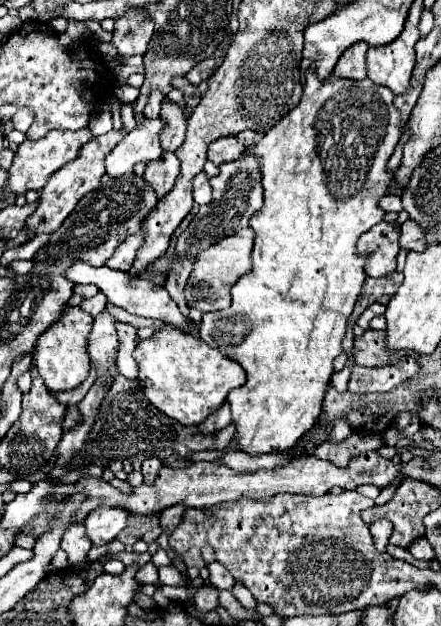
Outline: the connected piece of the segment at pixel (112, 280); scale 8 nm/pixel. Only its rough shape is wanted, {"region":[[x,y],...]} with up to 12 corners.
{"region":[[76,261],[66,277],[92,283],[128,313],[182,331],[190,321],[144,277]]}

